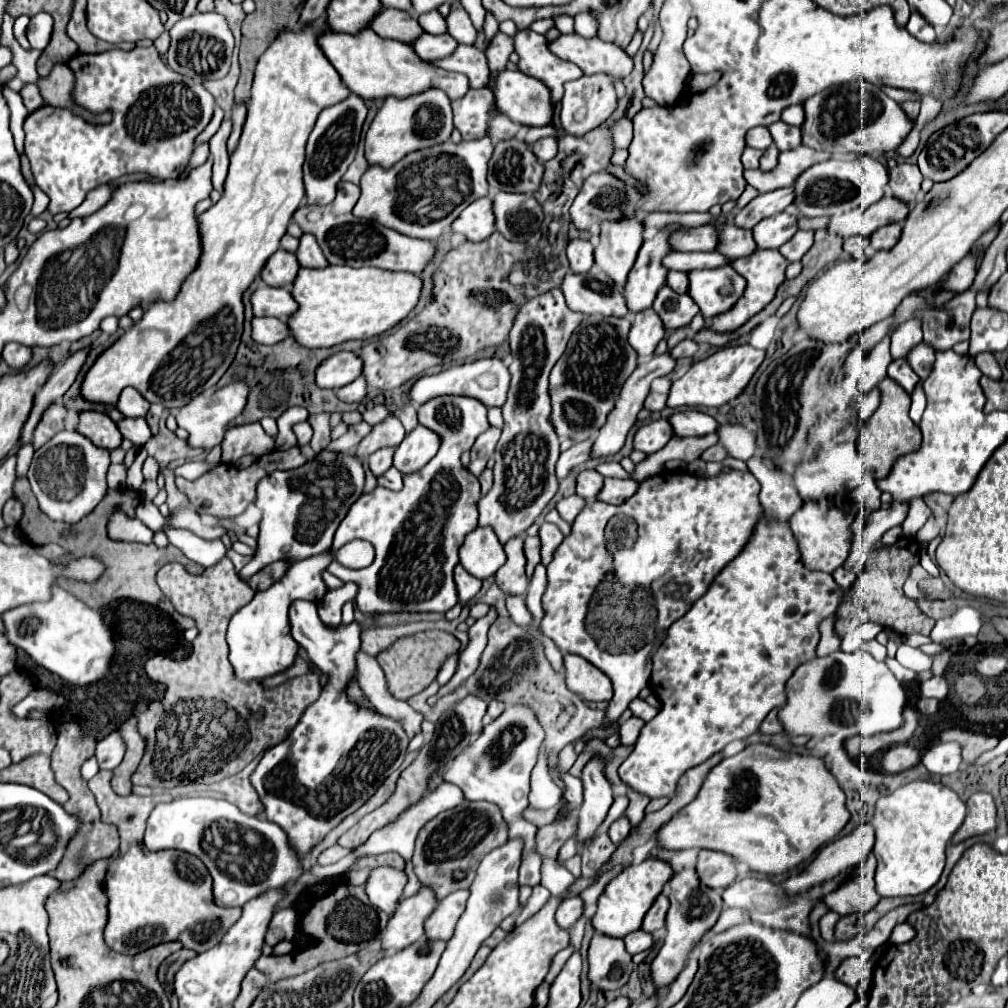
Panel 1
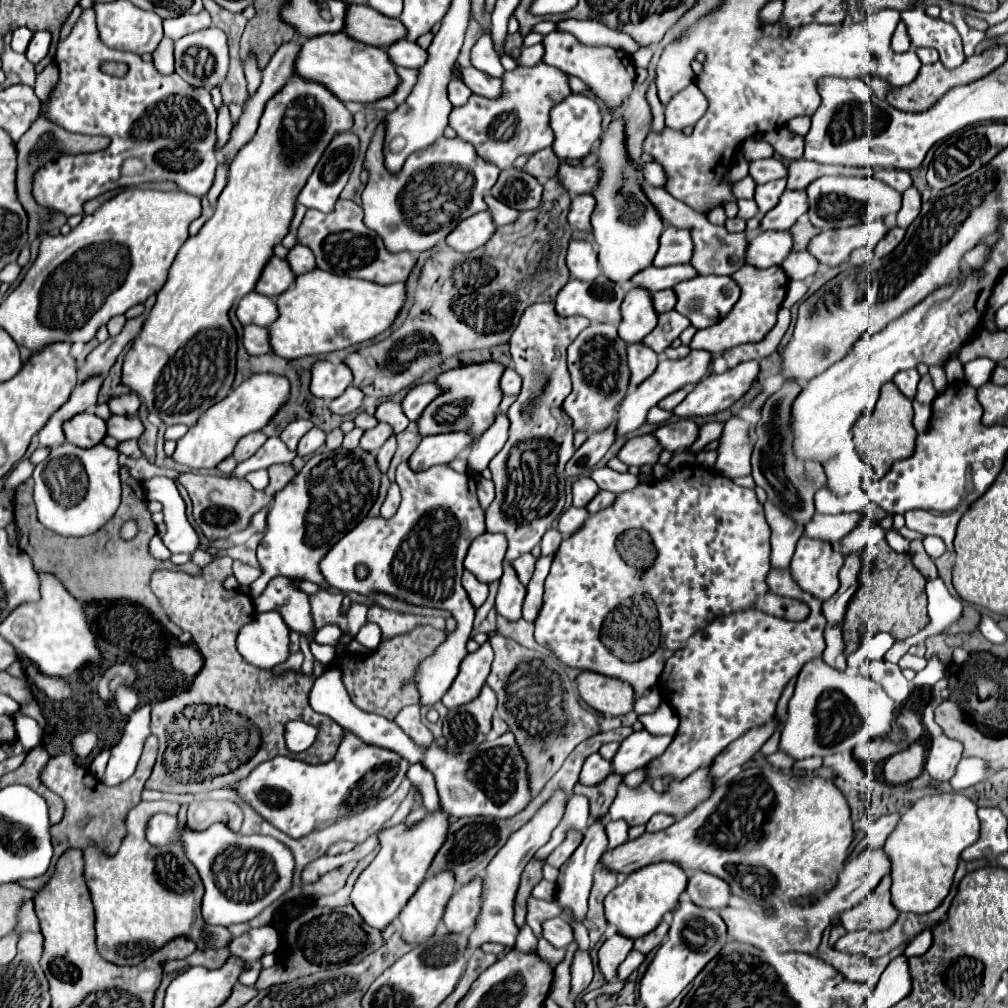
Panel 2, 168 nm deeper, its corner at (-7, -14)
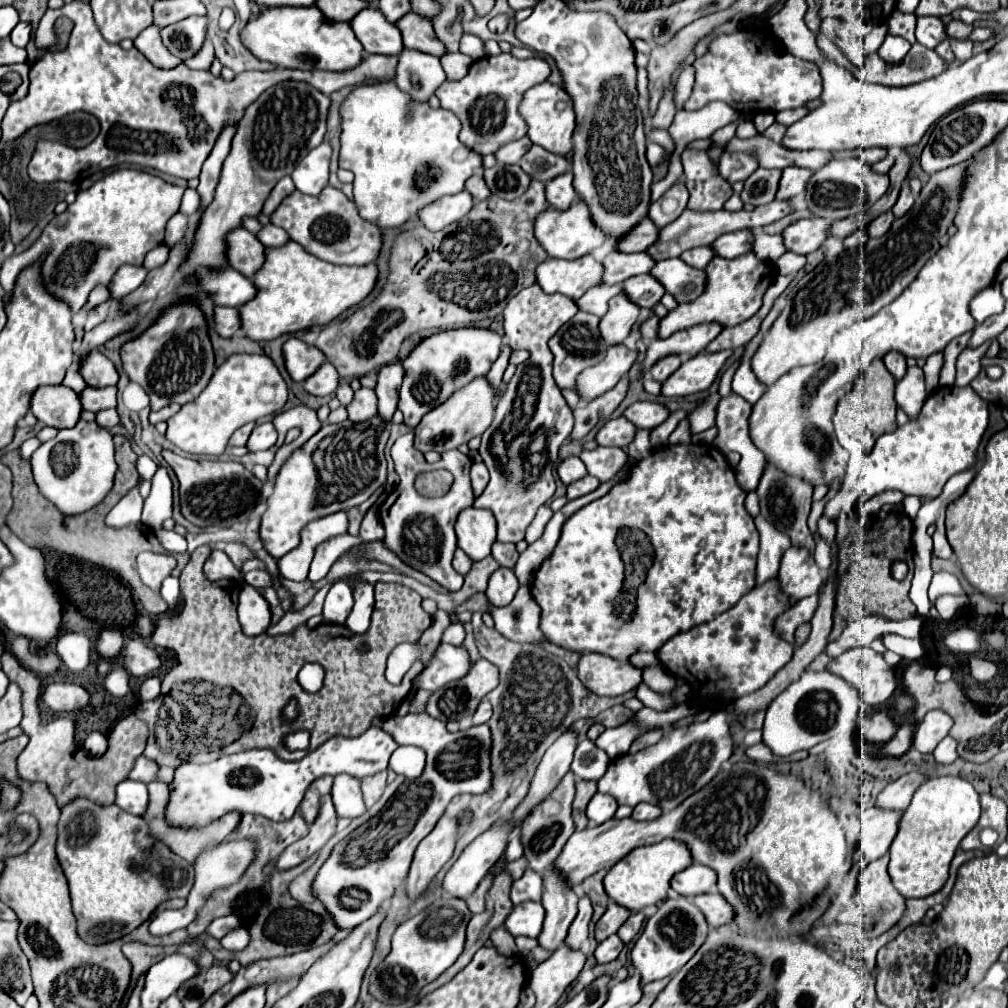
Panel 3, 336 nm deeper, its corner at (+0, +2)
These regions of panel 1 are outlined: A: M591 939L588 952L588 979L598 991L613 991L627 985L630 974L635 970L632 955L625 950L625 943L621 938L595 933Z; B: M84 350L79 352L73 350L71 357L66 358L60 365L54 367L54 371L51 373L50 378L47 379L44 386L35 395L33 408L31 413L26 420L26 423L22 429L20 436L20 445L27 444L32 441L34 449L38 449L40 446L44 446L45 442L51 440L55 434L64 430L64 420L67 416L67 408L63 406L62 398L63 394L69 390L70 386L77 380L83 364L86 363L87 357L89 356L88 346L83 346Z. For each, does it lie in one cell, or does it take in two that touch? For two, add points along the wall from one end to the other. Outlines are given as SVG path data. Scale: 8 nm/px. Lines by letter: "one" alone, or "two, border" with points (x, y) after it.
A: one
B: two, border (61, 401), (53, 401), (42, 412), (34, 427), (32, 440)

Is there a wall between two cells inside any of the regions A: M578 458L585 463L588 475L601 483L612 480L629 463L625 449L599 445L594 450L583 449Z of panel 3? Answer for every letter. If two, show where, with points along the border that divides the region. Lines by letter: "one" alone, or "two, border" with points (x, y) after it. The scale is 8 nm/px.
A: one

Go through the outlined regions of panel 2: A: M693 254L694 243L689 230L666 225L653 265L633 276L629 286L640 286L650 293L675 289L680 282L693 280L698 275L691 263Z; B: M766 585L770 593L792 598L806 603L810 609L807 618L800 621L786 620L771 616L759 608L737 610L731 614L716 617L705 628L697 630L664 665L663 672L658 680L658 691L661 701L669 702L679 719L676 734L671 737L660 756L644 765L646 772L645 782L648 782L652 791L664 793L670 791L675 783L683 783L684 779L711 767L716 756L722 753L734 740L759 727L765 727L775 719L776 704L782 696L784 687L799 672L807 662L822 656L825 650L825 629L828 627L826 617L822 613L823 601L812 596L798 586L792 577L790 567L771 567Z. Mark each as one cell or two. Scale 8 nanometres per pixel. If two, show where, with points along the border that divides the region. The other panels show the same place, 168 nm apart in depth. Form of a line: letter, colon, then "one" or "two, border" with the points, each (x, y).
A: two, border (690, 263), (675, 263), (664, 266), (653, 265)
B: one

